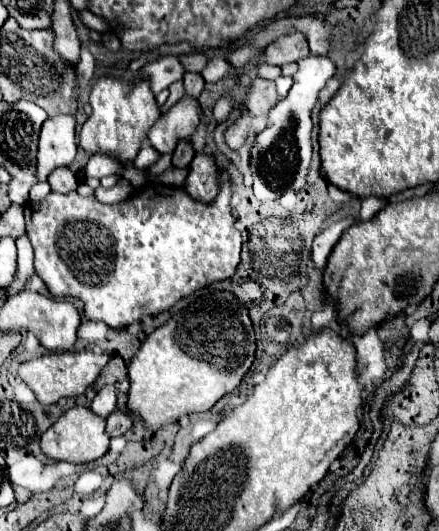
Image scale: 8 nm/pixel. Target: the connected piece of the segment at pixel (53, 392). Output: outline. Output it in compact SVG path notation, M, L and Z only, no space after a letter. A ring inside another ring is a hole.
M91 350L81 352L51 352L33 360L27 360L19 366L21 380L35 392L41 404L55 404L59 398L79 396L95 382L101 368L109 362L107 354L95 354Z

